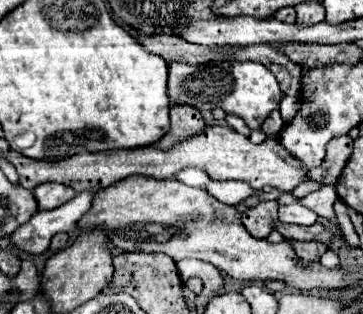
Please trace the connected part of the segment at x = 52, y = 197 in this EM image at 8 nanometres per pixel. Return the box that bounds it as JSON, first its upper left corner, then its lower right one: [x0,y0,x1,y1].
[34,181,76,209]

